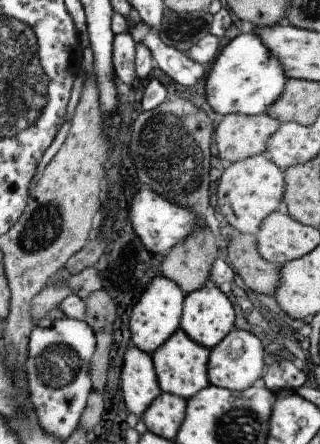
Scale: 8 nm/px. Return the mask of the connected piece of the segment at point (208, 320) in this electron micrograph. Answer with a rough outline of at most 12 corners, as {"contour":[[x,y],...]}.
{"contour":[[213,282],[184,294],[178,327],[210,350],[234,328]]}

